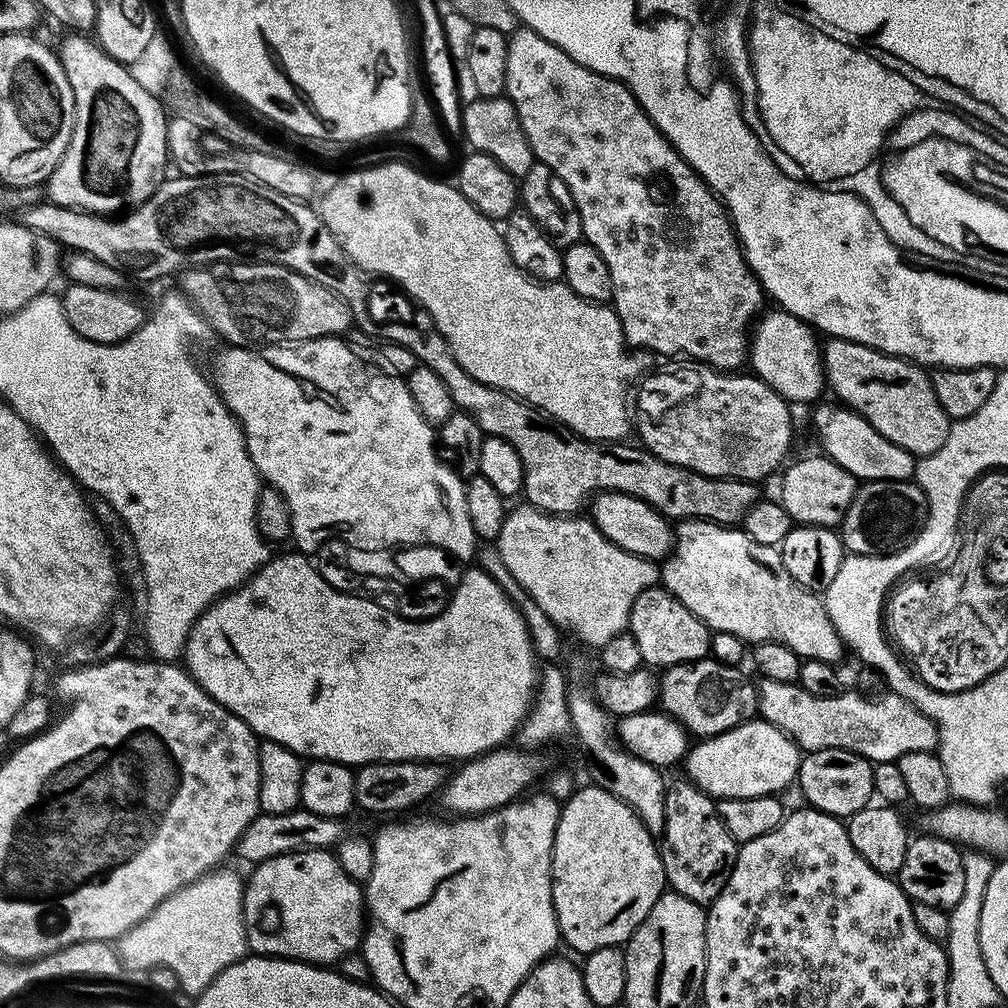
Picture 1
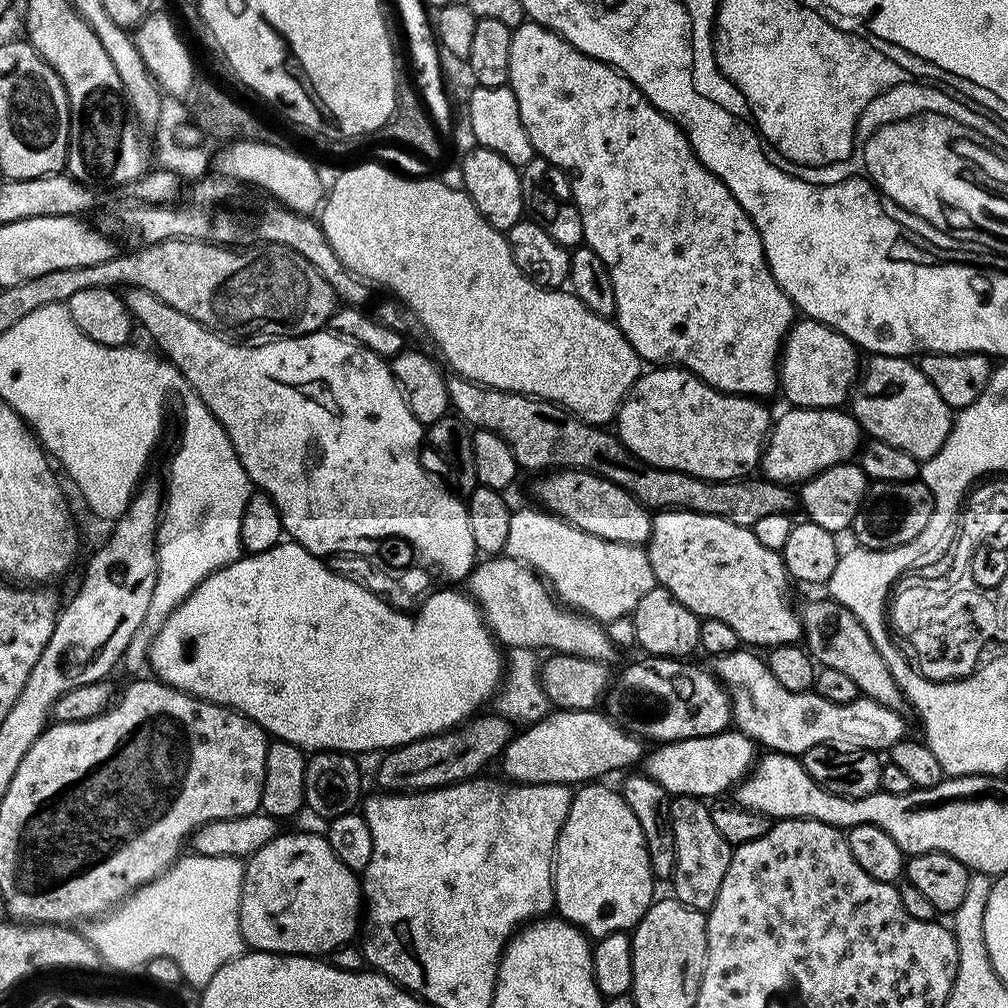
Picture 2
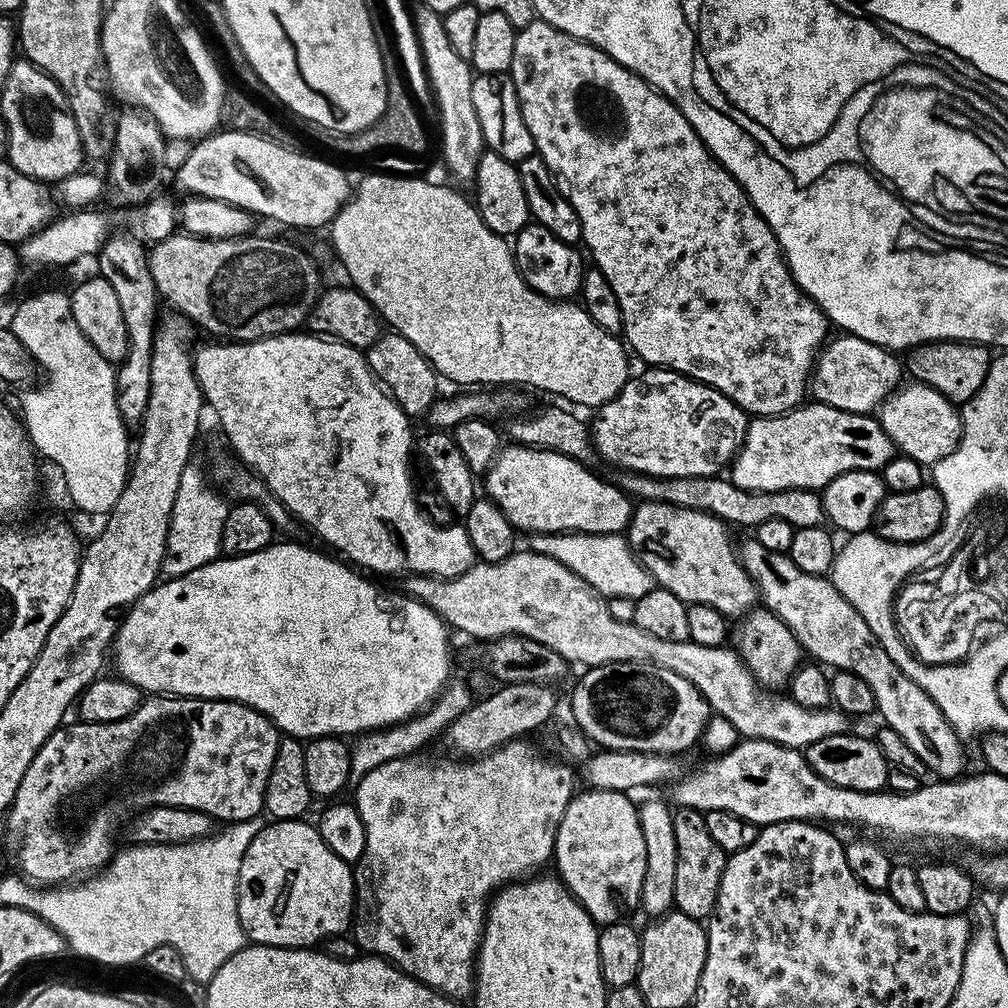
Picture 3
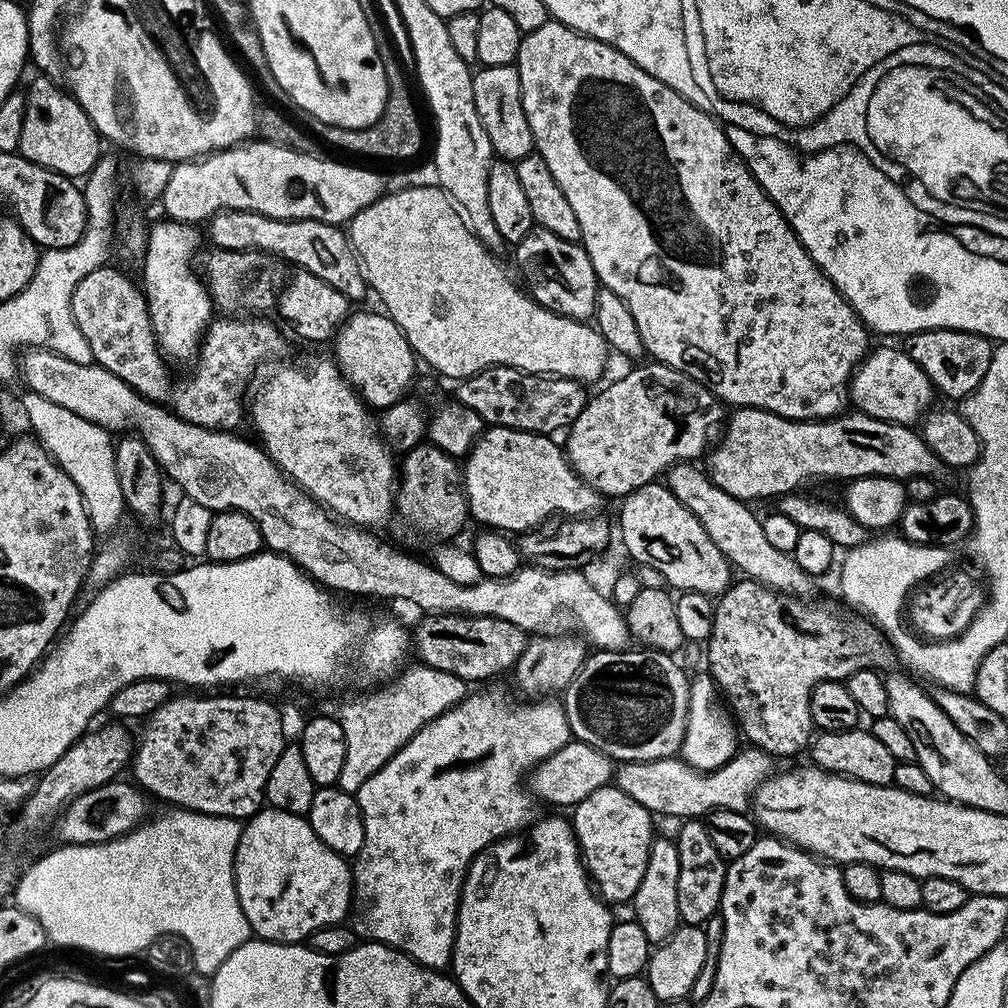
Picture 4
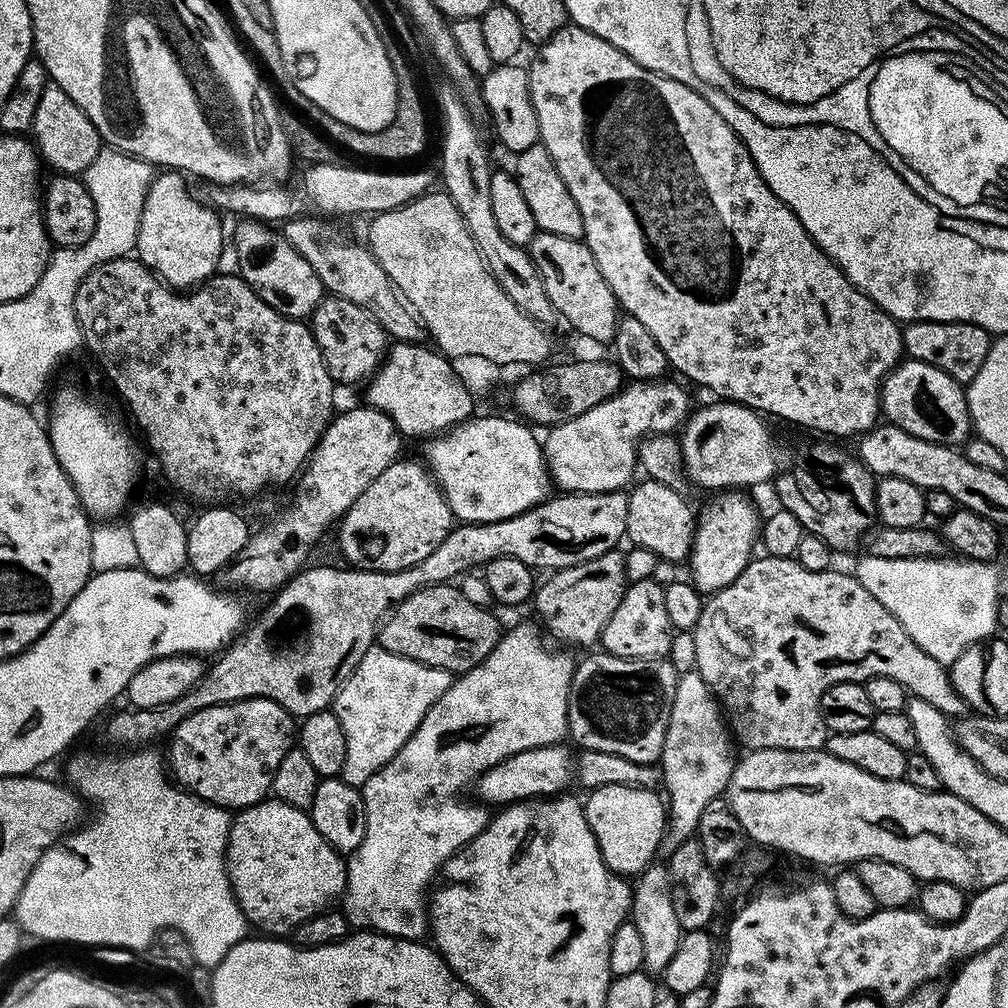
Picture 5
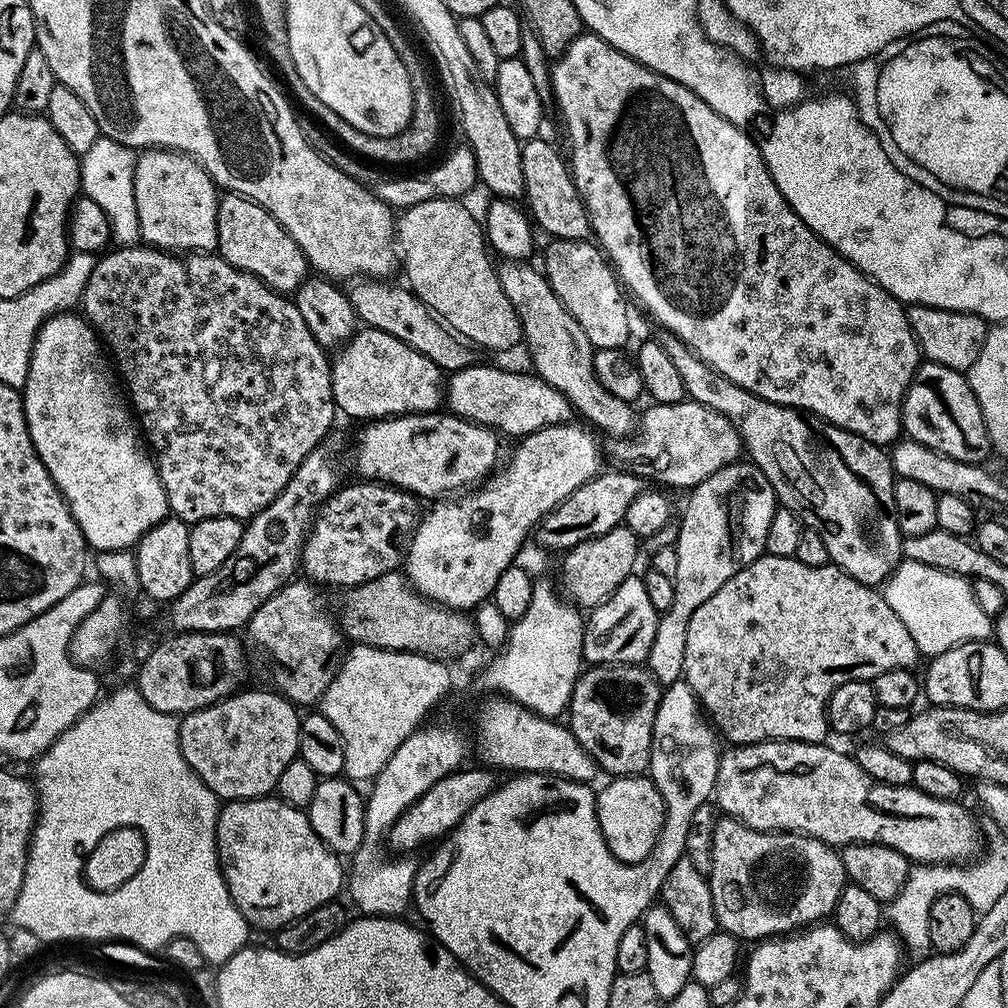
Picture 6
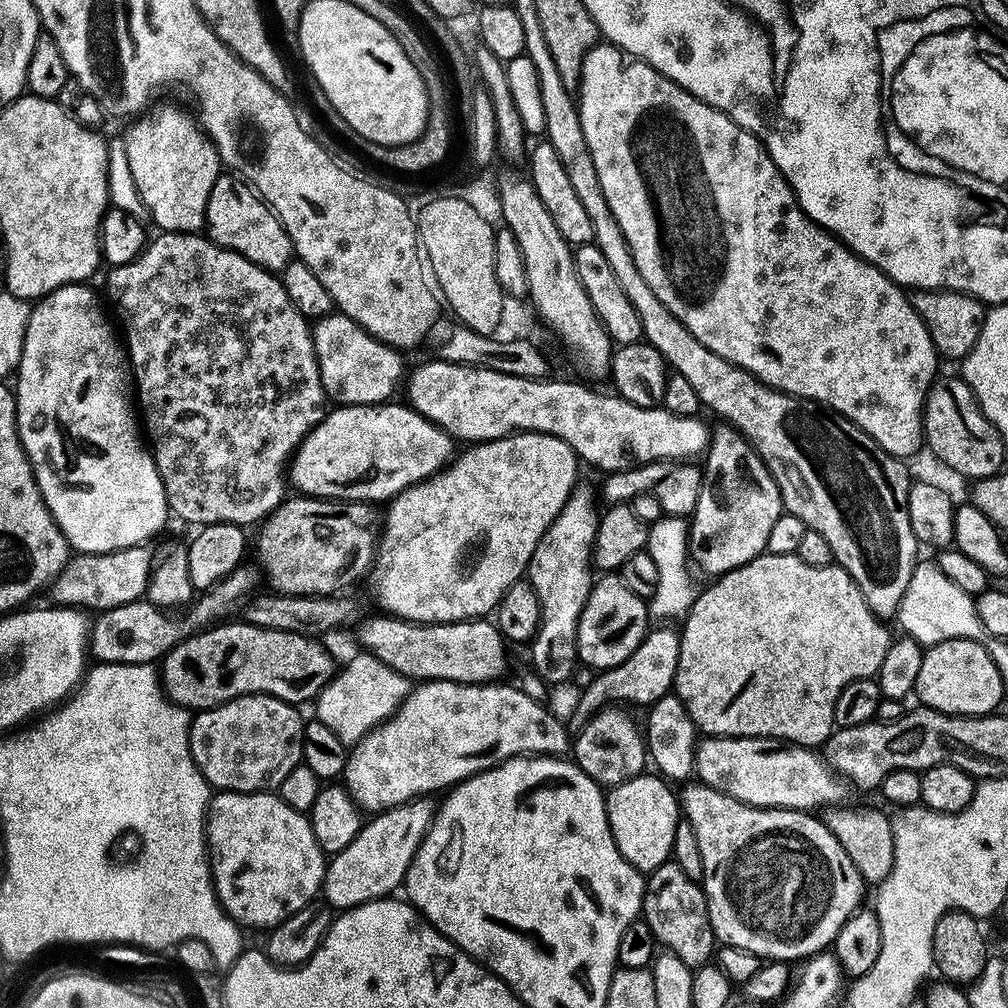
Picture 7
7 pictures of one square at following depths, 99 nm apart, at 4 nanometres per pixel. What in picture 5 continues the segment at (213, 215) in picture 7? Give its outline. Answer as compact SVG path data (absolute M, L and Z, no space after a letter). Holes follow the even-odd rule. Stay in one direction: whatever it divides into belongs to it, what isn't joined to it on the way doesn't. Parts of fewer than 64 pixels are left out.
M255 218L239 221L236 233L230 240L236 243L236 256L240 259L239 275L262 297L278 314L289 316L292 320L307 321L312 311L319 306L326 293L322 282L314 274L310 262L290 246L290 242L275 227Z

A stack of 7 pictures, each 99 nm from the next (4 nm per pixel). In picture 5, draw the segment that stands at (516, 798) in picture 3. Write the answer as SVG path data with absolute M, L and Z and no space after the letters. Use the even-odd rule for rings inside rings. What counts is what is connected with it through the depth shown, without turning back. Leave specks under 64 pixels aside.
M535 623L533 624L520 624L517 628L510 629L509 632L507 629L501 635L499 642L494 646L494 650L481 664L474 666L468 672L459 673L453 679L449 689L426 710L421 724L414 730L409 740L390 758L388 764L378 769L363 784L362 795L364 797L364 805L366 806L366 838L362 838L362 846L358 846L358 850L354 850L347 857L348 882L346 885L346 899L343 901L343 904L345 904L342 904L344 917L353 929L384 932L388 936L397 936L403 940L420 940L423 937L423 932L425 935L430 928L430 904L426 897L433 887L432 879L435 876L437 879L438 873L447 864L451 856L455 856L460 849L468 847L469 842L487 826L490 819L490 812L487 812L489 809L483 803L467 804L466 801L460 800L460 791L467 784L469 787L480 773L485 772L488 768L498 766L498 762L502 762L522 750L541 748L547 744L559 744L565 739L568 731L568 695L572 685L574 660L571 660L568 656L563 656L560 652L551 652L544 645L545 637L542 635L541 629Z

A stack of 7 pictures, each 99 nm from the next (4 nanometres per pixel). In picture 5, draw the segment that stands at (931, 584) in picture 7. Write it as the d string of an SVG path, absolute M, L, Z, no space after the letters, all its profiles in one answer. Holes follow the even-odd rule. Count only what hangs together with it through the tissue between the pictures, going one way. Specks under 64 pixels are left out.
M865 555L864 561L857 568L854 568L856 579L902 622L906 634L930 654L939 664L950 666L959 656L962 655L965 648L971 644L979 644L993 635L992 631L997 631L996 623L996 605L998 595L996 596L996 572L992 569L991 563L983 560L966 560L963 558L898 558L897 560L887 560L877 556Z

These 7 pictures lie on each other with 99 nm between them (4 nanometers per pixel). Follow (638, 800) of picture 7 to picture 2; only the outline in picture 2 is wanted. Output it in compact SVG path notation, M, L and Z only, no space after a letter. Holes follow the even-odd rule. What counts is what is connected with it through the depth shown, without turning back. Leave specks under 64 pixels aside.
M589 782L577 787L566 822L556 839L552 878L555 911L592 938L608 936L612 932L628 932L636 927L652 905L652 884L652 860L646 850L642 826L638 826L638 818L634 818L634 810L630 810L615 787L607 788L604 782Z

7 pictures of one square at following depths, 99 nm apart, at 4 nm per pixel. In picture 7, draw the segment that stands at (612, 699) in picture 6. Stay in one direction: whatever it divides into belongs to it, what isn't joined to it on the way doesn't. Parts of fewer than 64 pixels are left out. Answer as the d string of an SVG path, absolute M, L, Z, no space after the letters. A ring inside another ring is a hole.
M605 706L593 716L592 721L586 725L581 732L575 733L574 752L576 756L574 762L584 771L595 784L601 786L615 786L626 782L630 778L641 775L645 771L644 760L646 762L645 733L641 725L636 725L632 721L632 716L628 712L623 712L620 706Z

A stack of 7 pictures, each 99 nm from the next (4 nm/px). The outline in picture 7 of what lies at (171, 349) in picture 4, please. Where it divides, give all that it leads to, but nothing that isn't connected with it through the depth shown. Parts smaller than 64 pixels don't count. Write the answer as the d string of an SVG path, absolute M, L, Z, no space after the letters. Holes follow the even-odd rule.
M164 108L161 112L145 111L135 117L123 133L126 159L130 164L130 172L137 187L139 203L144 203L146 211L152 215L157 229L166 232L194 232L199 233L205 227L206 202L210 198L210 190L214 182L222 174L220 155L209 140L204 129L191 115L187 116L180 108Z

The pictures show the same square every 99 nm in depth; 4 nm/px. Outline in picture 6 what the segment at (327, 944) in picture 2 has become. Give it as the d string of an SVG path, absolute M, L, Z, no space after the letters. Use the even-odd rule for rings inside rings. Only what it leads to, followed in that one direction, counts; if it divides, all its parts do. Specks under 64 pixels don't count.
M259 796L257 800L230 800L227 801L220 809L220 817L216 823L216 853L220 855L220 868L224 872L224 881L230 890L230 898L238 906L238 910L243 914L244 919L248 921L253 929L272 928L279 930L285 928L287 924L293 924L296 920L301 920L310 910L322 906L326 902L337 899L341 894L340 887L345 887L346 872L340 869L337 853L325 846L314 834L314 830L308 821L307 811L290 806L285 800L279 798L269 798L268 796Z

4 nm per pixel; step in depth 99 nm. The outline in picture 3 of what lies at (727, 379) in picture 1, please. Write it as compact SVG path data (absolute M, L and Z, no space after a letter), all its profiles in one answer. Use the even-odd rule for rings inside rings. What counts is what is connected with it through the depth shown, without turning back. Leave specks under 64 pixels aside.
M648 366L643 369L645 372L641 376L633 375L622 386L622 390L610 402L603 404L601 408L595 409L593 420L590 420L590 435L592 437L592 447L597 457L601 456L608 464L613 464L613 469L626 472L641 472L647 476L715 476L723 473L732 464L736 453L742 448L746 438L749 413L739 408L733 400L726 398L718 390L714 390L708 384L702 384L698 380L692 380L689 376L684 376L680 372L674 372L670 368L659 366Z

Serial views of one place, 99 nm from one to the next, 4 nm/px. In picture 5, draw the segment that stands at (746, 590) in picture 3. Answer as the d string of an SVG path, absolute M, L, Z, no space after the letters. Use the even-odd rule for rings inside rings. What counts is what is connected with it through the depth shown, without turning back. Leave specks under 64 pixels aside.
M645 479L628 492L628 516L624 519L627 539L637 548L645 548L661 560L684 562L692 550L692 535L696 533L697 521L692 508L683 500L681 493L662 482Z

